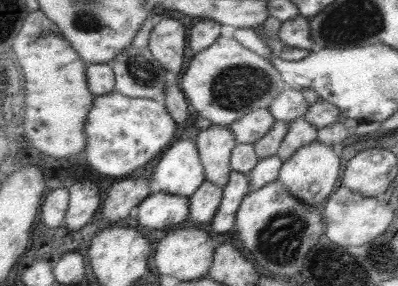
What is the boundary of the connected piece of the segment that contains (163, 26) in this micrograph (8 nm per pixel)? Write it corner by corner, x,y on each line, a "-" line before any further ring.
178,18
156,19
147,49
168,71
170,77
176,75
184,64
184,50
186,50
184,22

